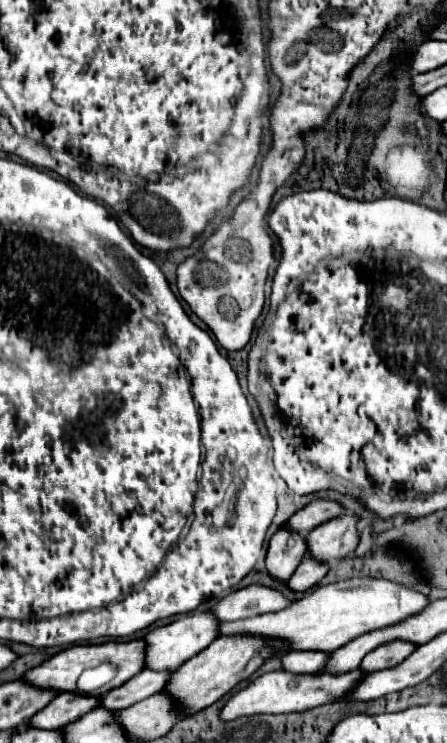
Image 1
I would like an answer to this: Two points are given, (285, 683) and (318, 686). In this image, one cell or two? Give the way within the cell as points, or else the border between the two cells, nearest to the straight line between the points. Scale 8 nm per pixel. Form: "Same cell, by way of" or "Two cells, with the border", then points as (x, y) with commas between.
Same cell, by way of (287, 678), (307, 683)

